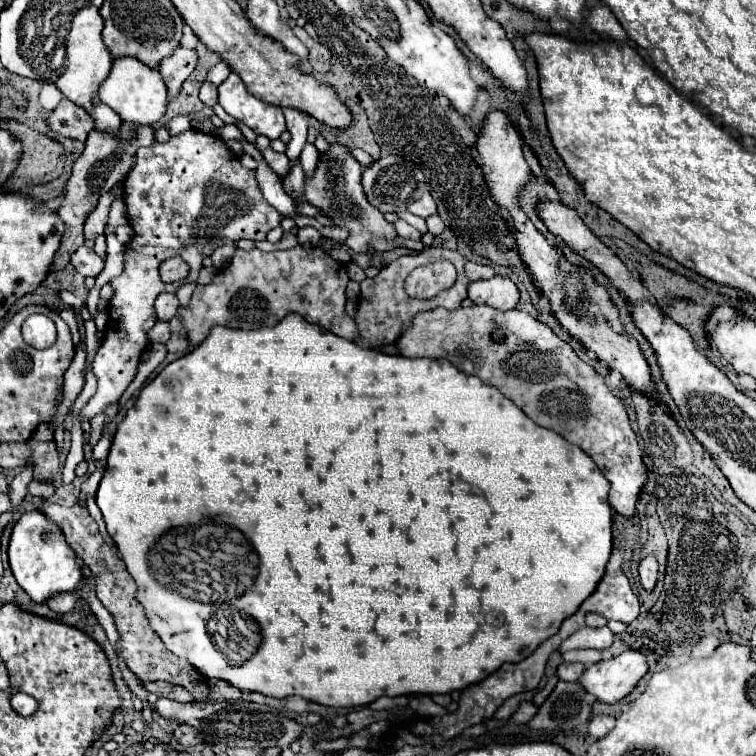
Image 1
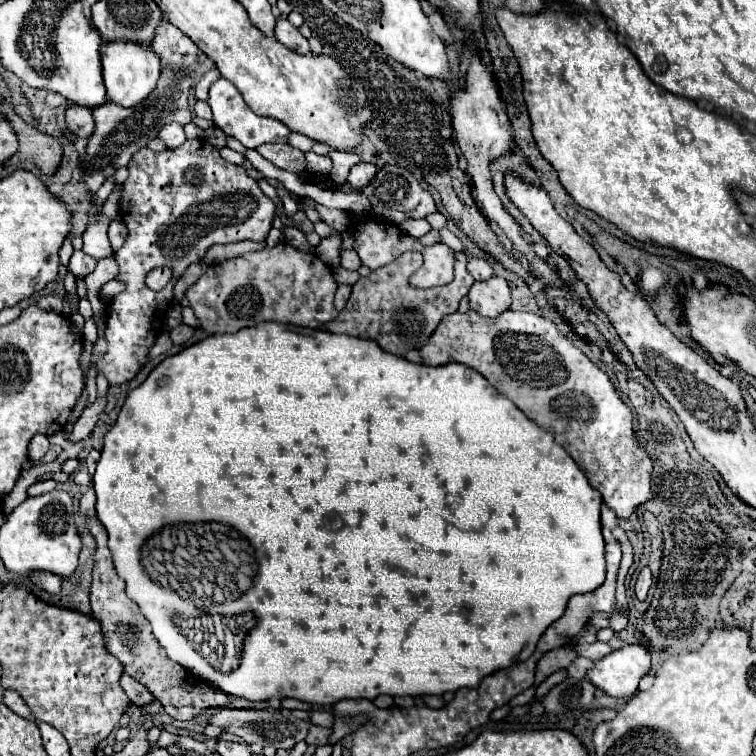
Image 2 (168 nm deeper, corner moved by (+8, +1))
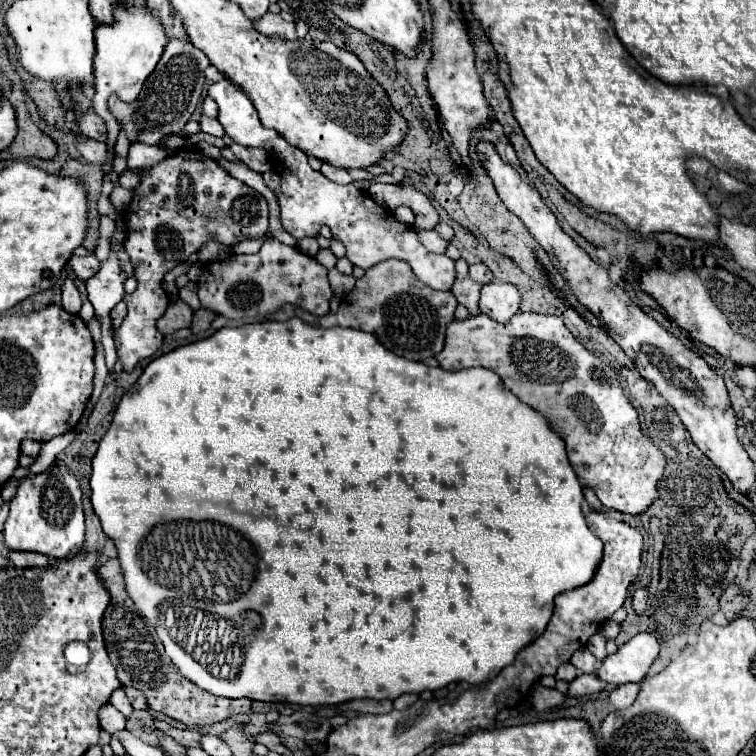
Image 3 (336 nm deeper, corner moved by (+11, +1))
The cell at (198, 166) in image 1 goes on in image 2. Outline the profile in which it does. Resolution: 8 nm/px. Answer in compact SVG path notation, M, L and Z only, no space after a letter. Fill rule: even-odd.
M187 140L183 146L175 150L153 152L149 148L141 148L129 162L129 178L125 182L123 198L121 198L121 220L125 222L129 234L127 242L115 252L115 260L119 264L119 278L125 282L125 290L113 298L109 304L107 330L105 338L109 342L107 354L99 360L99 372L107 376L109 384L129 382L139 368L147 362L149 350L155 344L155 338L161 330L165 310L173 300L173 286L189 268L189 264L199 262L205 252L213 244L231 244L241 240L265 240L271 222L275 216L275 204L261 192L259 184L235 164L225 162L219 156L219 150L205 140ZM153 268L171 268L173 276L169 284L161 292L153 292L145 286L145 276Z

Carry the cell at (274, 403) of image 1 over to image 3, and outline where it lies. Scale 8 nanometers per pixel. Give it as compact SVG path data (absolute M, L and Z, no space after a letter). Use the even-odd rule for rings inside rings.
M290 318L286 321L264 320L258 324L244 324L238 328L222 328L210 338L198 340L194 344L180 346L160 358L154 358L138 378L138 382L122 396L110 430L100 440L98 452L92 460L92 506L96 516L102 522L102 530L108 538L114 540L118 550L118 560L122 566L126 592L134 600L136 608L152 622L152 626L158 632L158 638L162 640L168 658L178 666L178 670L192 680L196 686L202 686L206 692L226 696L226 698L250 698L250 700L264 700L264 702L287 702L290 704L344 704L356 698L372 698L372 700L394 700L406 692L420 694L424 690L440 690L448 686L450 682L468 682L468 684L482 684L492 680L502 668L512 664L516 660L516 654L524 650L540 632L546 630L552 612L554 612L554 598L562 594L564 590L572 590L578 586L584 586L592 574L598 570L598 564L602 560L604 546L600 538L588 528L586 516L584 516L584 488L578 482L578 476L574 474L568 458L566 458L566 446L564 442L550 430L546 418L532 410L530 406L522 404L508 388L504 388L500 376L496 376L492 370L486 368L470 368L470 370L442 370L432 368L422 362L412 362L396 356L394 352L388 352L372 334L352 330L352 328L321 328L304 324L298 318ZM232 524L244 524L248 528L248 536L252 536L252 544L260 548L260 556L264 556L264 572L252 580L252 588L248 588L248 596L240 596L240 600L232 600L236 596L236 584L240 584L240 576L248 572L244 568L244 560L240 560L240 536L236 536L236 528Z

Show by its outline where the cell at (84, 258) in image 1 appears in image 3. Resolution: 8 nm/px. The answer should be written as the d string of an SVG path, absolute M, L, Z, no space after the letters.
M88 254L88 256L72 256L70 258L70 266L74 270L74 274L80 278L80 280L88 280L92 278L98 268L100 268L100 262L94 254Z

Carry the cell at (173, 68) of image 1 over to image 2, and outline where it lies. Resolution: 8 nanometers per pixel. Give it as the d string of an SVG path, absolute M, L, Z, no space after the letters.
M163 18L163 24L159 24L151 46L163 60L163 64L177 64L185 68L189 68L197 60L199 52L195 42L171 22L167 22L167 18Z

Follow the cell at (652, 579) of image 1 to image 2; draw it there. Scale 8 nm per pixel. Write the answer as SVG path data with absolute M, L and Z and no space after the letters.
M643 568L639 578L637 578L637 584L635 584L635 594L637 594L639 600L645 600L647 592L649 592L649 586L651 586L651 570Z

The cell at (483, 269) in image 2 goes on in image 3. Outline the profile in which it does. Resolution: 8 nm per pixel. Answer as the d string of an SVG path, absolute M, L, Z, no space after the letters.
M472 264L470 266L470 278L478 284L488 284L492 280L492 272L486 264Z

